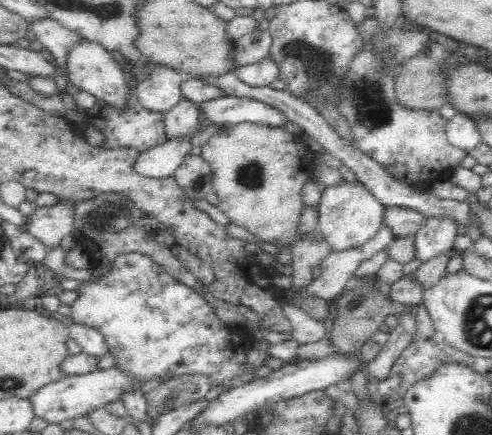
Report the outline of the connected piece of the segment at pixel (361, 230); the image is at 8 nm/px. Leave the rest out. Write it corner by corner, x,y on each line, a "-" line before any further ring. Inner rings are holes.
341,178
337,183
320,187
316,202
319,228
327,236
327,244
331,249
353,247
370,238
384,220
387,209
362,181
347,181
345,178

